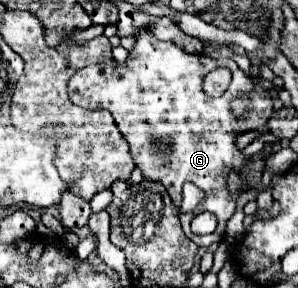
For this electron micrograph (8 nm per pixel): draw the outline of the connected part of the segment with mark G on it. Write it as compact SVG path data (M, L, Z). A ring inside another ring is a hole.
M145 28L135 32L133 38L135 38L135 46L129 52L129 58L125 62L109 62L109 64L103 64L103 66L93 64L93 66L87 66L87 68L75 72L75 76L69 80L71 102L81 106L81 108L87 108L87 110L109 110L113 114L115 124L119 126L123 138L131 146L131 156L133 156L137 168L145 174L147 180L161 182L167 188L167 192L169 192L169 196L171 196L171 200L177 208L181 206L181 188L183 188L185 182L193 182L197 188L203 190L203 194L205 194L203 202L191 214L179 214L179 218L181 218L183 232L187 234L187 238L191 238L197 246L207 248L207 246L223 240L225 224L235 212L237 198L239 198L239 194L243 194L247 190L247 184L241 180L243 178L241 172L245 170L249 160L243 160L243 152L235 148L237 134L233 130L233 124L235 124L237 118L231 112L229 102L233 98L237 98L239 94L247 94L253 100L253 106L269 106L271 96L261 86L251 84L249 76L229 58L213 60L213 58L207 58L203 54L187 54L185 50L181 50L173 42L157 40L153 36L153 32L145 30ZM215 64L221 64L221 66L229 68L231 74L233 74L229 90L221 98L209 98L203 92L203 78L211 70L215 70ZM201 212L213 212L219 220L217 230L209 236L197 236L189 228L191 220Z

